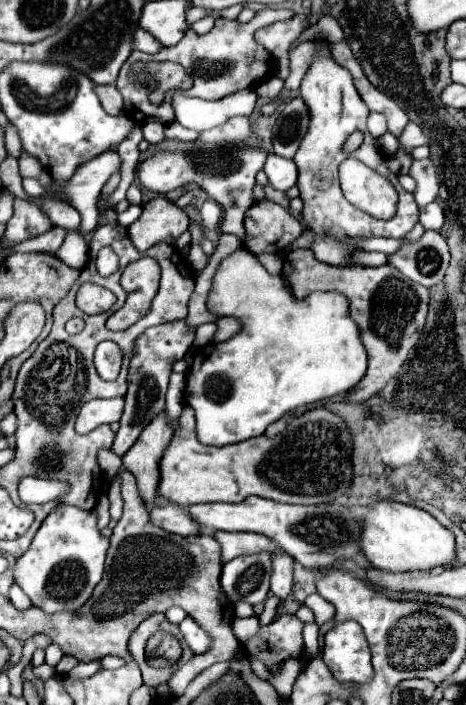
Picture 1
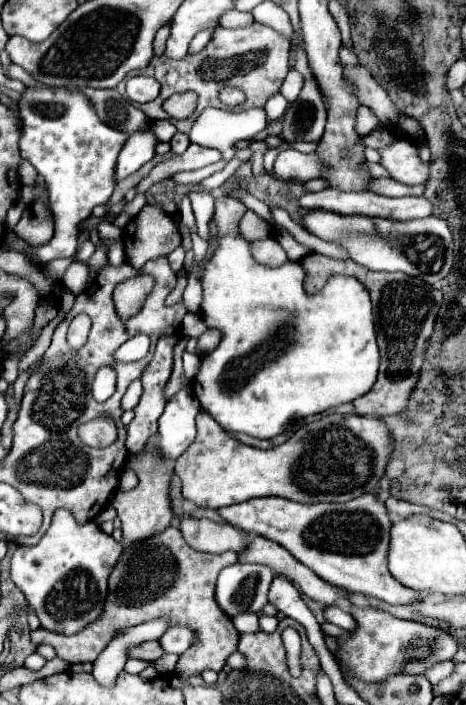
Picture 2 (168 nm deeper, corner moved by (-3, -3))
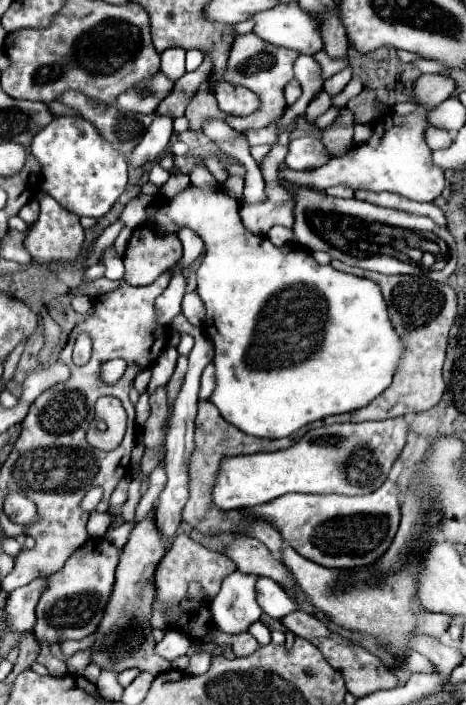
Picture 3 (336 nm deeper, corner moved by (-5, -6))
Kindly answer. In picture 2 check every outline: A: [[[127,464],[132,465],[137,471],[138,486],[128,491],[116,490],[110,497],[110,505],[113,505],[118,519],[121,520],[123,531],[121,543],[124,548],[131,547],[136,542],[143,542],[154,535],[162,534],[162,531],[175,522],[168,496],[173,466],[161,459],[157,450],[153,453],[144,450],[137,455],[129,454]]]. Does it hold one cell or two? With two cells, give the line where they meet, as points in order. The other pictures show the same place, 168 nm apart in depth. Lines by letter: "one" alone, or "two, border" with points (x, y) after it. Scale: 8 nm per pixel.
A: one

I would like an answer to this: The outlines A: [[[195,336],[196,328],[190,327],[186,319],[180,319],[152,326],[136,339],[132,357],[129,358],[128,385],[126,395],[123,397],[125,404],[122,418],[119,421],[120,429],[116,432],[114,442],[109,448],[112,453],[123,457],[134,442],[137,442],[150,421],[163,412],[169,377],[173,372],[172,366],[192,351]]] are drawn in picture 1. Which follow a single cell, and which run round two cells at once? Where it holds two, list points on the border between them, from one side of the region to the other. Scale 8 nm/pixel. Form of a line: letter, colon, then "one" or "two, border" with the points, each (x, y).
A: one

